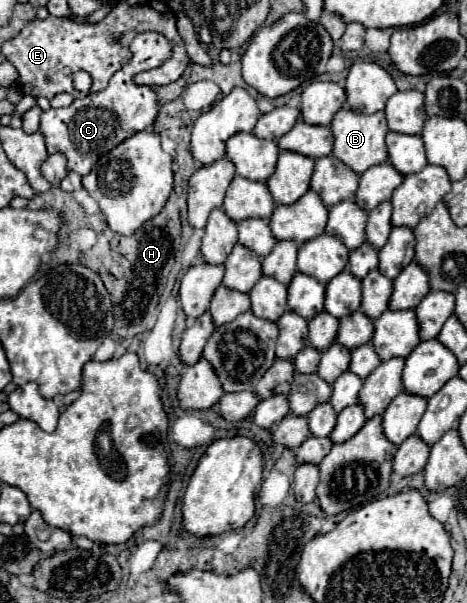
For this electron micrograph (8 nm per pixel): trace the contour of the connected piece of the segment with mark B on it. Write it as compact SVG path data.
M344 105L334 115L330 129L334 133L334 151L332 151L332 155L338 161L342 161L346 167L350 167L354 173L360 175L366 169L388 161L388 151L386 151L386 143L384 143L388 127L386 127L384 111L378 111L374 115L362 115L362 113L354 113L352 109L348 109Z

